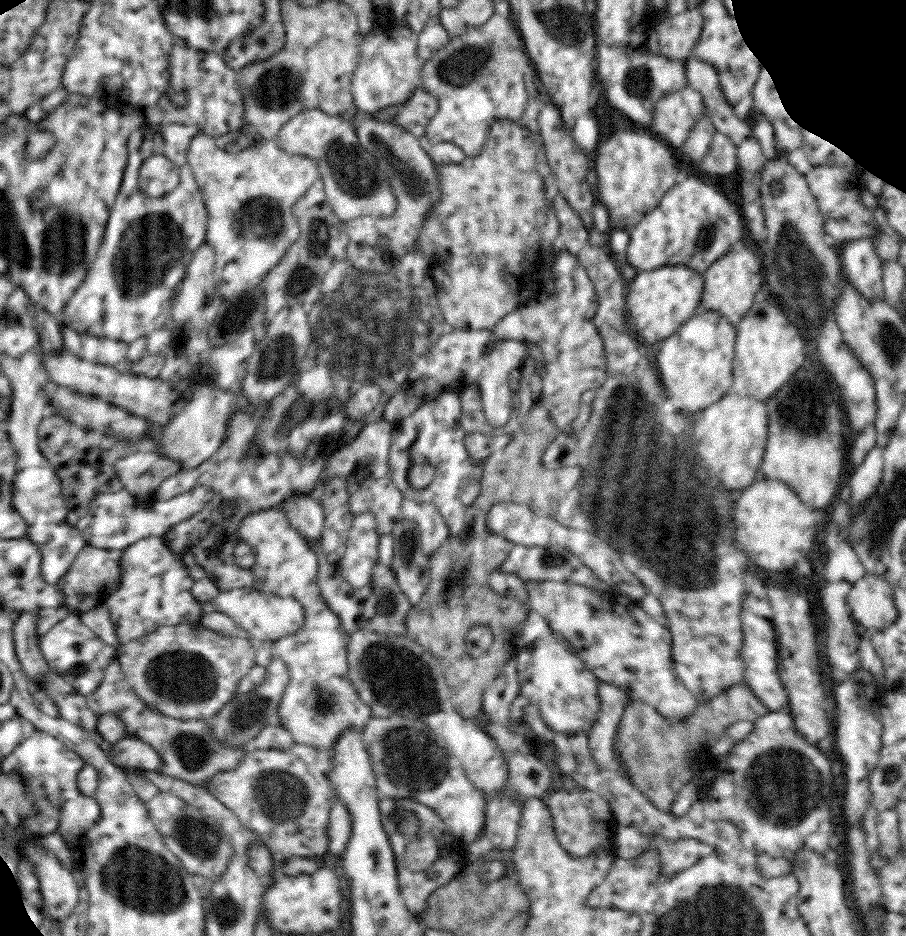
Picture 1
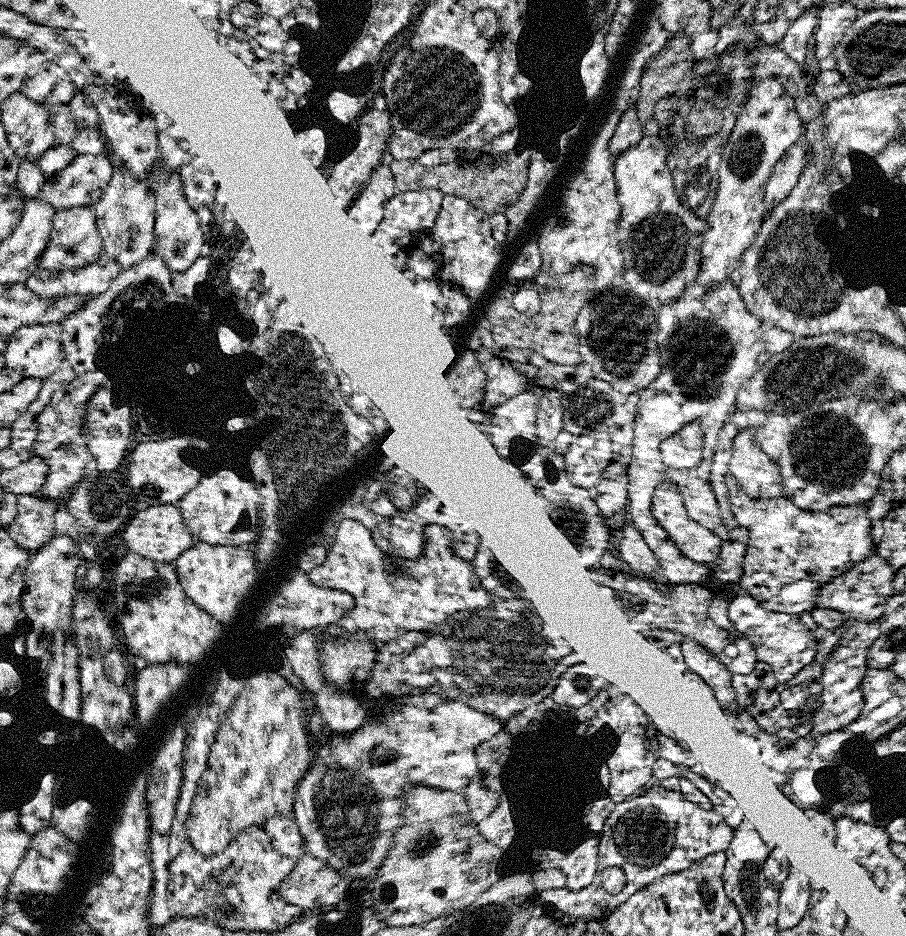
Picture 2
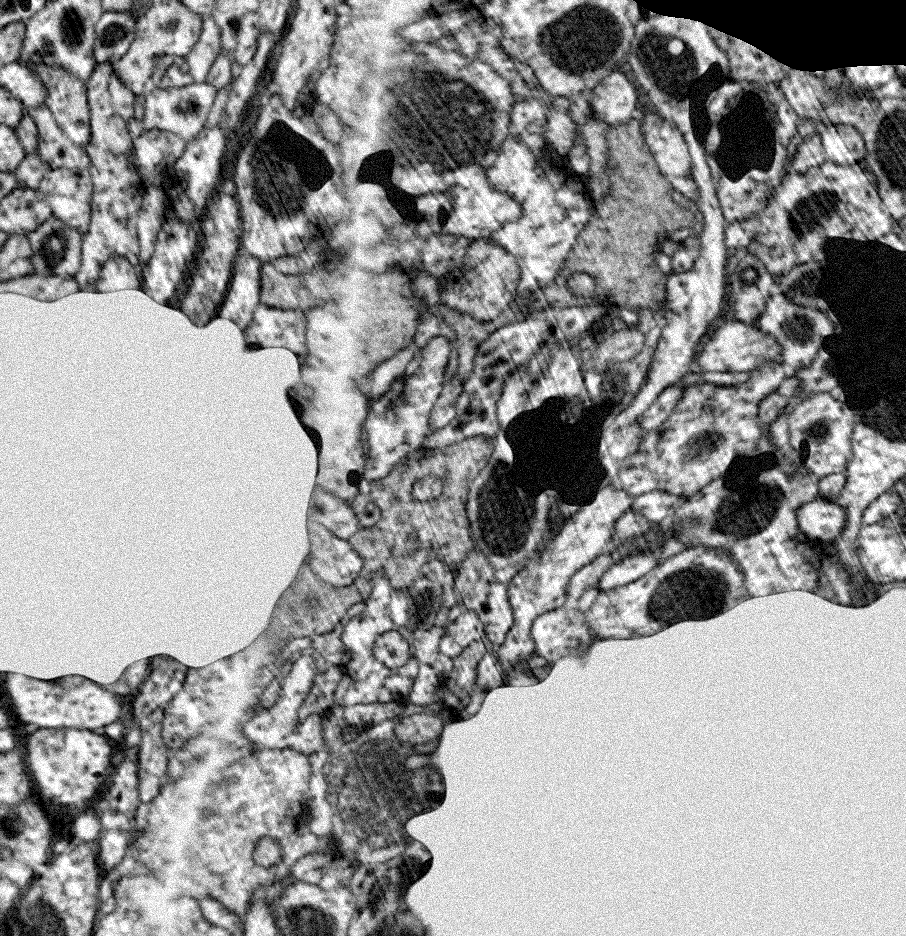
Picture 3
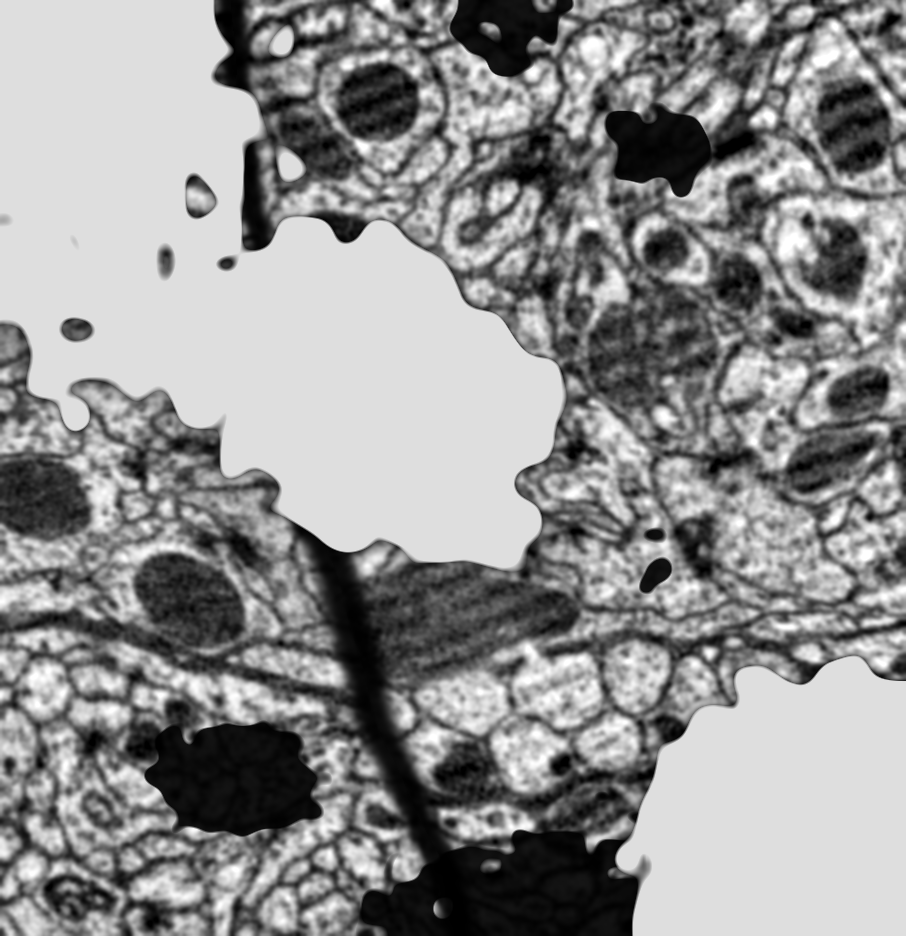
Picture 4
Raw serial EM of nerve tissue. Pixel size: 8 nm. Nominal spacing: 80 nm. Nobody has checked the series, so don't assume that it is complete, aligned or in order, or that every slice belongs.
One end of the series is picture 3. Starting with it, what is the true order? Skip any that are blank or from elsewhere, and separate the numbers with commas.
3, 1, 4, 2

